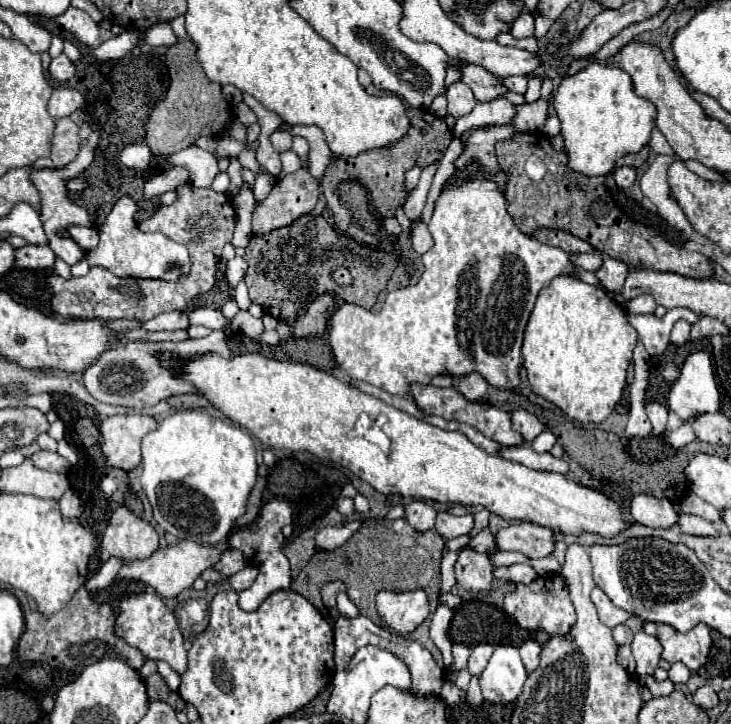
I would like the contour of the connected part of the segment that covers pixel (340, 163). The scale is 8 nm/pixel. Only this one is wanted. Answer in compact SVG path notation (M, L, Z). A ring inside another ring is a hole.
M411 109L409 111L409 121L411 121L411 127L405 133L405 137L397 139L389 147L369 149L369 151L359 153L357 157L331 157L331 163L327 165L325 175L321 179L321 187L323 187L323 193L327 197L327 205L333 211L335 227L339 231L343 231L343 233L347 233L351 237L355 235L353 231L349 231L349 221L345 217L345 209L341 209L341 205L339 205L339 195L337 195L339 181L343 181L343 179L357 179L361 185L365 185L371 191L373 201L377 205L377 211L383 217L391 217L391 215L395 215L395 207L401 207L403 201L405 201L405 197L409 195L409 193L403 191L405 173L415 163L419 163L421 167L425 167L425 165L441 159L441 155L449 147L449 143L451 143L451 131L447 129L445 119L435 117L429 111L425 111L425 109Z

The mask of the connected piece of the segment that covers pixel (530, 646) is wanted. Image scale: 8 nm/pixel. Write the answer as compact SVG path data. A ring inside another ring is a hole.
M527 641L523 643L521 647L521 659L523 659L523 665L525 669L531 673L539 667L539 653L541 653L541 645L537 641Z

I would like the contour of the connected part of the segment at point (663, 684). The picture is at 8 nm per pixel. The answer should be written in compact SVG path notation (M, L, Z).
M647 677L647 679L641 679L639 683L641 683L641 685L645 685L645 687L649 687L649 691L651 691L651 695L653 695L653 697L671 695L671 693L673 693L673 689L675 689L675 685L673 685L673 681L671 681L671 679L655 681L653 677Z

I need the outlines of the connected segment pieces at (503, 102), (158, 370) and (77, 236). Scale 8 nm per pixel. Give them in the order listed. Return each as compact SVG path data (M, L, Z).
M493 99L489 103L479 103L469 115L459 117L453 127L453 137L463 137L473 127L483 125L503 125L515 117L515 107L507 99Z
M213 331L211 335L207 335L205 339L187 339L187 341L179 341L179 343L149 343L149 341L129 341L123 347L105 351L85 373L83 373L83 381L87 391L101 403L109 403L109 405L123 405L123 407L131 407L131 409L143 409L143 407L151 407L157 401L163 401L171 395L179 395L179 393L195 393L195 387L191 387L191 383L183 383L183 379L179 379L177 375L173 375L173 371L167 371L161 367L159 359L155 359L157 351L171 351L177 353L183 361L187 361L191 355L197 353L219 353L223 357L231 357L231 351L227 347L227 343L223 343L223 331Z
M69 227L71 237L75 243L81 245L83 251L91 251L91 247L95 247L97 243L97 231L95 229L87 229L87 227Z

